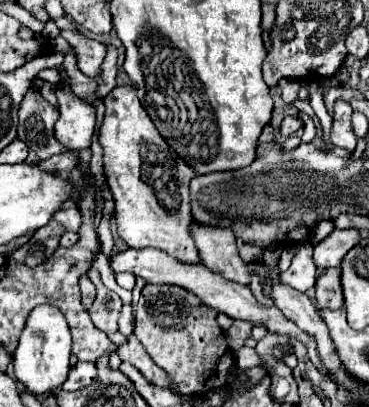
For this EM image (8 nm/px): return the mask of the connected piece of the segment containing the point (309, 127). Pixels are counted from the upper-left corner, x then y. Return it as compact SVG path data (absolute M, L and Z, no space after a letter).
M299 112L300 119L304 122L304 135L302 135L302 141L312 141L316 137L316 123L310 115L305 112Z

